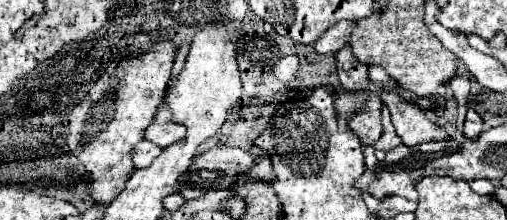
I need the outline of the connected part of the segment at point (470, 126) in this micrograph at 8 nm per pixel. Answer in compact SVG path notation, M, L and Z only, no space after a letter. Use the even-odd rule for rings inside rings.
M468 109L466 123L464 123L464 135L468 139L476 139L480 133L482 133L482 119L474 109Z

